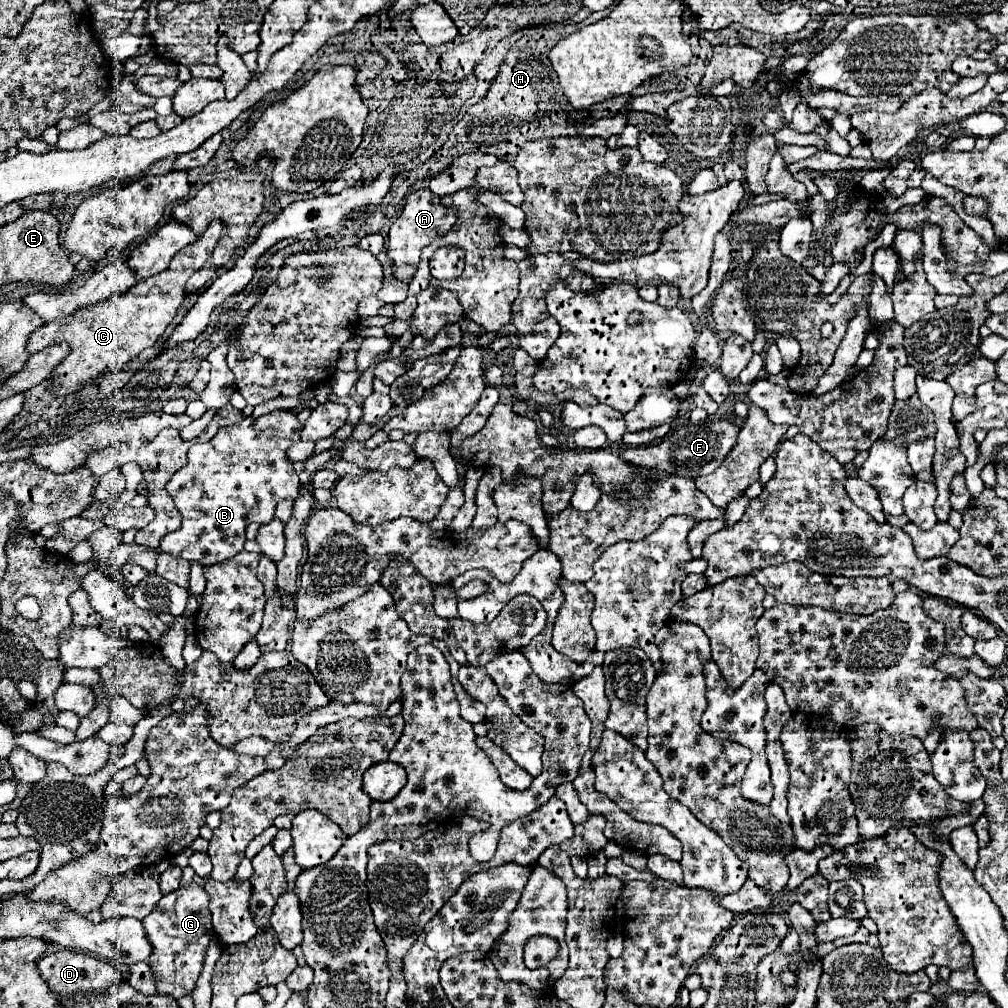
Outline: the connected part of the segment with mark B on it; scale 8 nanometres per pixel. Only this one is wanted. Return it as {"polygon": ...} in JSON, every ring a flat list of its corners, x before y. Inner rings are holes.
{"polygon":[[275,409,261,417,243,417,241,423,219,429,213,439,195,443,187,453,187,463,171,477,169,485,165,487,183,517,183,525,161,539,159,549,173,557,197,561,201,565,213,565,243,551,243,543,247,541,247,525,253,521,269,523,275,517,277,503,283,499,295,499,299,493,299,477,291,459,287,459,287,449,299,441,301,427,303,425,293,411]]}

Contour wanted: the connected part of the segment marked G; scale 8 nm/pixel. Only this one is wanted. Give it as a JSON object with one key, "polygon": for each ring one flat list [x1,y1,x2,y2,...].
{"polygon":[[189,883,169,895,163,895,153,913,149,913,141,923,145,927,149,943,153,945,153,953,149,955,147,963,153,969,157,993,167,993,175,999,191,993,203,969,207,945,213,937,209,897,205,889,197,883]]}

